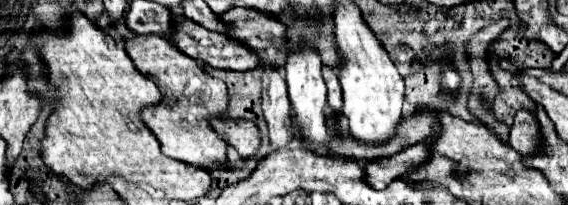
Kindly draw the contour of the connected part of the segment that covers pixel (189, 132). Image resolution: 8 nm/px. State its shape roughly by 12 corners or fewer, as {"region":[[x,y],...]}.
{"region":[[159,35],[125,51],[161,103],[141,121],[163,155],[225,163],[207,121],[227,117],[223,81]]}

